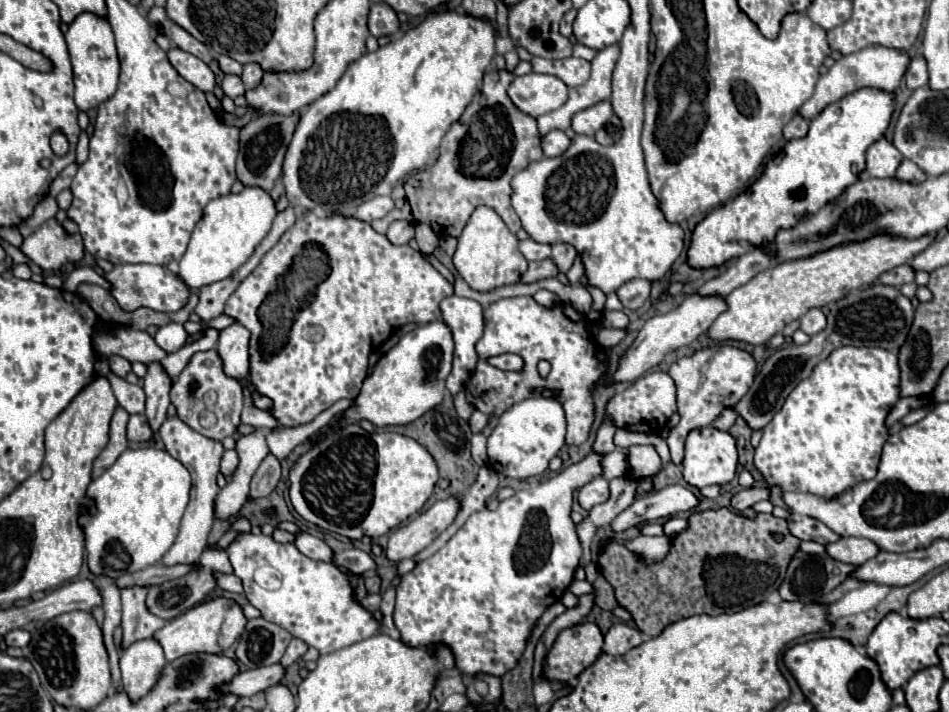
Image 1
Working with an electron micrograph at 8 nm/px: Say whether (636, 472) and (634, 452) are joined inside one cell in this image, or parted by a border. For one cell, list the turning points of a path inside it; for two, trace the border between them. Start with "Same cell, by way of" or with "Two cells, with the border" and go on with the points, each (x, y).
Same cell, by way of (639, 463)

